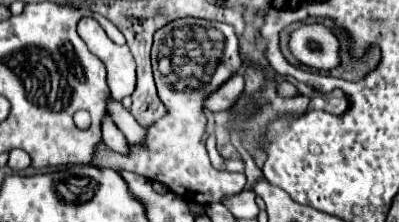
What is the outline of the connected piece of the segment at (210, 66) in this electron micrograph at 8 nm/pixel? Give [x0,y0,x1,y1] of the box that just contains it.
[94,17,246,205]

